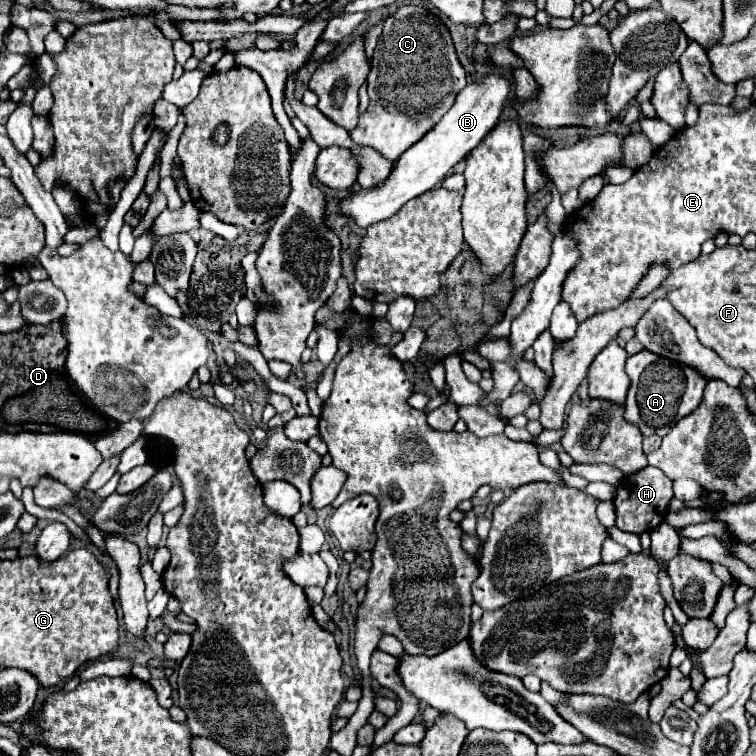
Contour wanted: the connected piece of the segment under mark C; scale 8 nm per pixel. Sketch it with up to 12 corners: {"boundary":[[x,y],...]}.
{"boundary":[[423,7],[385,21],[351,139],[389,161],[465,87]]}

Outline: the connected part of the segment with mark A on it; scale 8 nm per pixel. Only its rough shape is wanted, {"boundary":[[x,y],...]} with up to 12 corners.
{"boundary":[[643,349],[627,359],[625,419],[665,437],[705,381]]}

